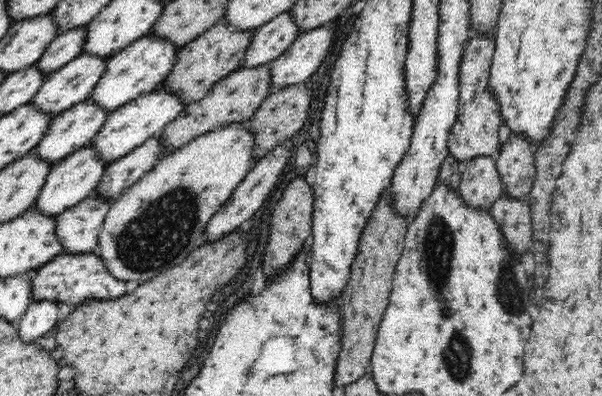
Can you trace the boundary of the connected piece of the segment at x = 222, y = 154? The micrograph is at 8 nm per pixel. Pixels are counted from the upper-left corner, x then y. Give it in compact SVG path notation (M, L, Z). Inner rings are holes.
M248 121L222 124L215 128L196 136L186 145L167 152L148 173L112 201L100 229L98 245L93 250L102 255L108 270L116 278L128 281L135 279L140 283L148 281L162 271L180 265L196 247L208 241L208 221L230 199L234 189L244 181L244 177L247 177L259 160L254 156L256 134Z

